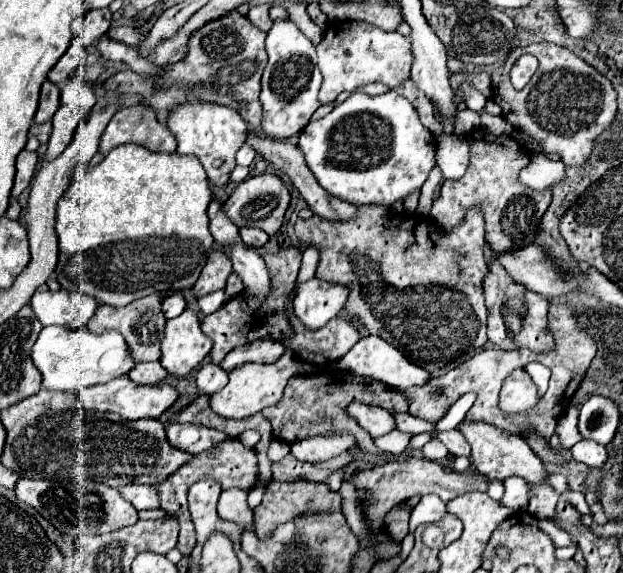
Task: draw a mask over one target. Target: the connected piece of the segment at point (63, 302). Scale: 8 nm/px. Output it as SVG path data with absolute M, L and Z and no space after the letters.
M36 292L30 300L30 306L42 326L66 326L66 328L82 328L94 316L98 302L92 296L80 292Z

